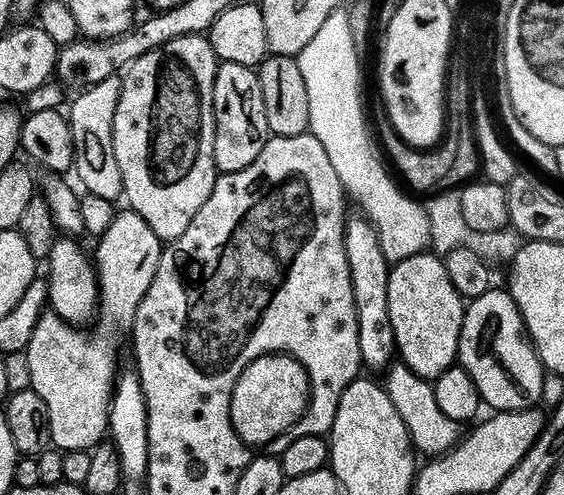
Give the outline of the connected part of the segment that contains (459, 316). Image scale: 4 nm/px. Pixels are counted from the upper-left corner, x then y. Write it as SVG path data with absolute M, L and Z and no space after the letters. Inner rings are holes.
M432 250L397 260L388 273L388 313L396 339L395 351L403 367L416 376L435 378L457 363L458 342L464 322L465 301L454 290L450 274Z

